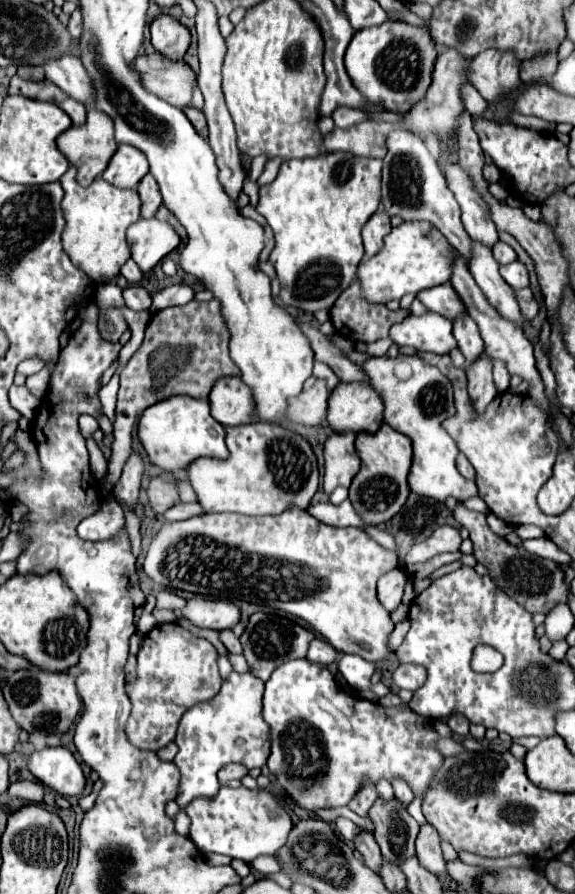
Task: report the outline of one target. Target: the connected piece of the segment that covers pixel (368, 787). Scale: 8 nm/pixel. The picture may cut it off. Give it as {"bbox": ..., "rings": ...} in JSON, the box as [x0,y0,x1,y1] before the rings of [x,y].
{"bbox":[348,783,378,817],"rings":[[[362,783],[362,789],[358,789],[358,793],[354,795],[354,799],[348,803],[348,807],[358,813],[360,817],[366,817],[368,815],[368,809],[372,807],[372,803],[376,801],[378,793],[376,793],[376,787],[372,783]]]}

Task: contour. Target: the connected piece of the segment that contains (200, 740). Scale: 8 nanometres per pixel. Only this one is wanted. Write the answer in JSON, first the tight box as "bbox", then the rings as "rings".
{"bbox":[174,671,270,809],"rings":[[[232,671],[222,689],[208,701],[188,709],[180,721],[176,733],[176,745],[180,747],[174,763],[180,769],[180,787],[176,803],[184,809],[196,797],[212,799],[220,783],[216,773],[228,763],[240,763],[248,769],[264,767],[270,755],[270,727],[262,719],[262,693],[264,681],[252,673]]]}

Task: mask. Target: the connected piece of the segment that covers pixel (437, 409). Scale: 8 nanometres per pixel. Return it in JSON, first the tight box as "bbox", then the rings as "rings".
{"bbox":[362,355,478,501],"rings":[[[398,355],[396,359],[372,357],[362,367],[382,397],[384,421],[412,439],[414,459],[408,475],[410,491],[422,497],[432,497],[436,501],[444,501],[450,495],[466,501],[468,497],[478,495],[476,483],[464,479],[458,473],[458,447],[440,425],[444,419],[454,415],[452,387],[446,375],[440,373],[440,369],[426,365],[422,359],[410,355]]]}

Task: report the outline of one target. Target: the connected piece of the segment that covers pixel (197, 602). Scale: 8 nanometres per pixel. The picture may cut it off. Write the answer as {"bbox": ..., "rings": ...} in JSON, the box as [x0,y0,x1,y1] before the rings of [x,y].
{"bbox":[182,597,240,629],"rings":[[[192,597],[182,607],[182,615],[202,629],[232,629],[240,621],[240,609],[228,601],[208,601]]]}

